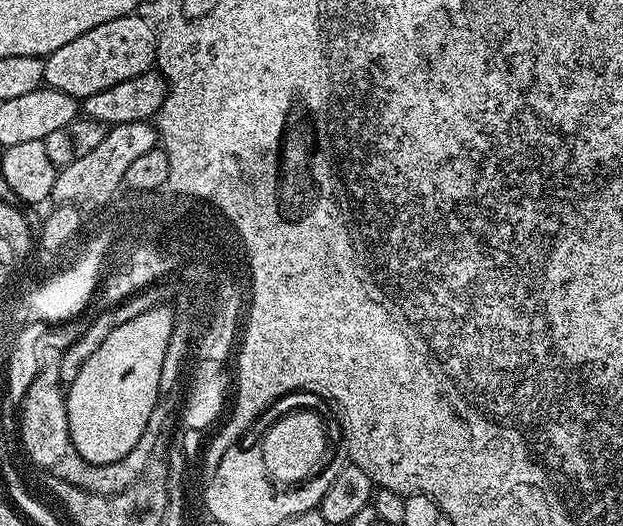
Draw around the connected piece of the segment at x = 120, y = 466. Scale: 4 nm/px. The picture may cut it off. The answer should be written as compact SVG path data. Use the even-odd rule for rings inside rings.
M58 363L39 364L36 377L24 395L18 411L18 436L22 451L43 472L48 472L55 480L64 480L79 488L79 476L87 476L80 489L86 492L109 491L114 494L115 488L123 486L123 472L127 472L127 460L121 458L108 464L85 462L81 454L77 454L77 446L73 446L73 438L69 434L69 418L67 417L67 400L59 400L59 383L65 380L64 373L59 371ZM27 428L31 428L31 436L27 436ZM103 476L115 476L115 488L107 488L107 480Z

